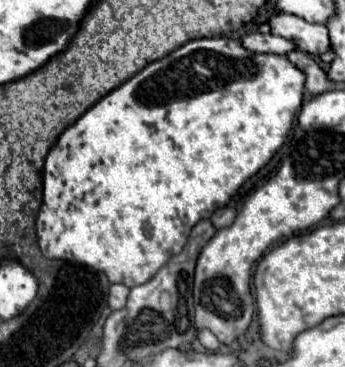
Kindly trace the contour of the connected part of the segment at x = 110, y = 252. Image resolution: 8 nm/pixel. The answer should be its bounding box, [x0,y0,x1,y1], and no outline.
[37,38,305,288]

